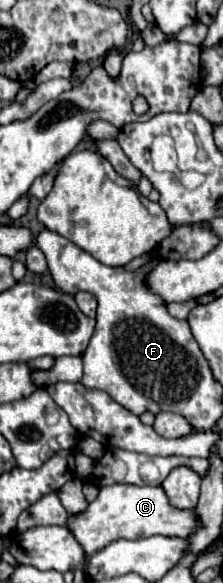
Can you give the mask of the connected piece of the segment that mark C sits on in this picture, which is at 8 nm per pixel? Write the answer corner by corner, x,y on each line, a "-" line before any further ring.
112,484
102,486
98,498
88,504
84,512
68,516
68,530
84,548
86,556
102,550
118,538
146,538
146,536
180,536
196,532
200,522
192,510
178,510
168,504
168,498
160,486
130,486
130,484

